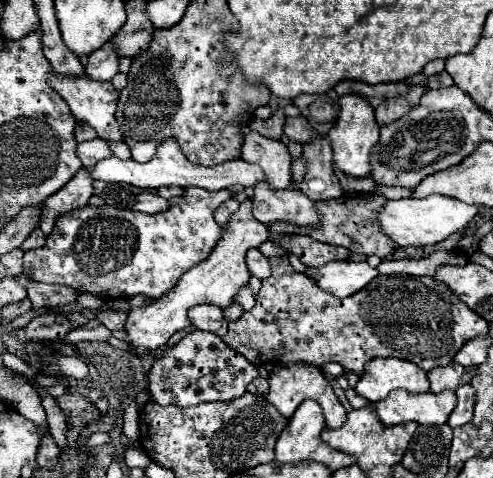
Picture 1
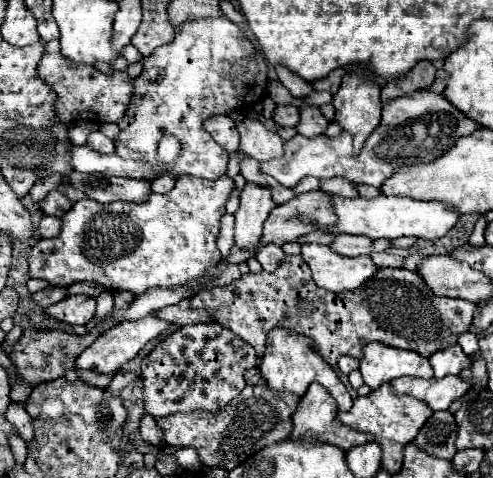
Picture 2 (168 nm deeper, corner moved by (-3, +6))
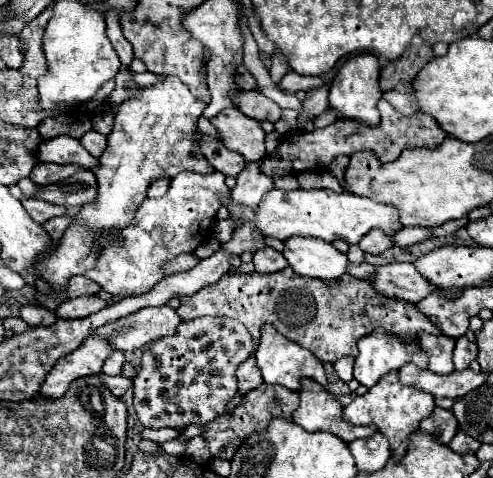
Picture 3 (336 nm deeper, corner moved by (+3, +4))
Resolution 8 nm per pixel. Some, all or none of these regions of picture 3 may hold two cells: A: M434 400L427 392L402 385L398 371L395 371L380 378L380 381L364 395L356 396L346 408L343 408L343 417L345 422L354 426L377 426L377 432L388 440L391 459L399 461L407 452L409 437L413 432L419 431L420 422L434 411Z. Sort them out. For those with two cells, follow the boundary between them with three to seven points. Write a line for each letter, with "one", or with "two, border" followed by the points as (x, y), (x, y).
A: one

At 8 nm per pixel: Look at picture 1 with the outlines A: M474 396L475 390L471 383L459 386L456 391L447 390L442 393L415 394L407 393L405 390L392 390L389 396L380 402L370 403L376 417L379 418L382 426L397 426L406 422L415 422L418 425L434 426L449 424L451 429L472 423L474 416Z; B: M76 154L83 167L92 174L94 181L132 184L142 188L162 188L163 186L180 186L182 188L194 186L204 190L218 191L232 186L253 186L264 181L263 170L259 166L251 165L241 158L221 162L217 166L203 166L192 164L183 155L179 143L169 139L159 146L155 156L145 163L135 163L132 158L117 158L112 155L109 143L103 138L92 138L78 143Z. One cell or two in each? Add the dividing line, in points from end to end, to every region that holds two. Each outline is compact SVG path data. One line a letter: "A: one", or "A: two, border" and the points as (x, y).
A: two, border (455, 391), (456, 402), (446, 422)
B: two, border (112, 155), (101, 159), (92, 167), (85, 168)

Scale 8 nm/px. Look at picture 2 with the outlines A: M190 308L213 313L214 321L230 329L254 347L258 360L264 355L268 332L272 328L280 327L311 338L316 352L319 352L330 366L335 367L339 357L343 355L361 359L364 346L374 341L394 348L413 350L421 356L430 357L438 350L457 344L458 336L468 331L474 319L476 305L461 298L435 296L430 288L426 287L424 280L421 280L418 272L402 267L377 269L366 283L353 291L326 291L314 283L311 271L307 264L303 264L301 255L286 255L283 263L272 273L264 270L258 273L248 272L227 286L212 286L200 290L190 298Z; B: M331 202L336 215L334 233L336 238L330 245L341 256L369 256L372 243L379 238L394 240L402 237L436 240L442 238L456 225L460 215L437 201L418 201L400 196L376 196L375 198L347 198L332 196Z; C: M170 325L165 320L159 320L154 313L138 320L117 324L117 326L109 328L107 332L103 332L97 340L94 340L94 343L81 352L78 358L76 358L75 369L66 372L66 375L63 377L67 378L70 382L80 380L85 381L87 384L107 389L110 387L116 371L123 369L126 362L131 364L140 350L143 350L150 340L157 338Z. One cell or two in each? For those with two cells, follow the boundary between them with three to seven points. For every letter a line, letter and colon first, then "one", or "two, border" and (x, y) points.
A: one
B: two, border (336, 235), (338, 233), (362, 234), (374, 240)
C: two, border (75, 370), (100, 371), (112, 375)

